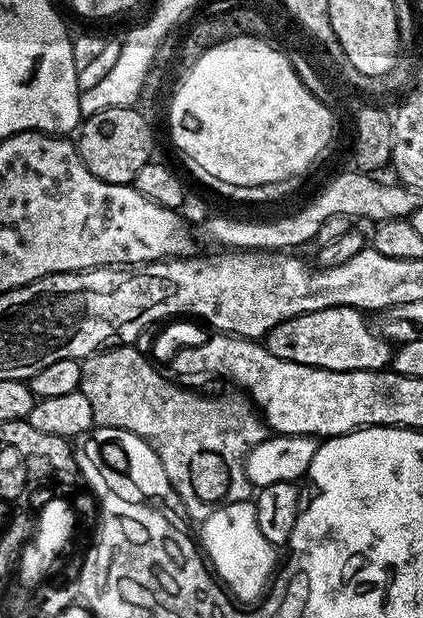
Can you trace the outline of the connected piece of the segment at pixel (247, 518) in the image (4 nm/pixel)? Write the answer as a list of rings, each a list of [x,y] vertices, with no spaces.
[[[242,500],[232,504],[223,504],[217,510],[213,510],[213,514],[209,514],[207,520],[202,521],[201,528],[203,528],[203,536],[201,532],[202,551],[215,575],[231,591],[232,597],[239,602],[258,601],[266,593],[269,581],[276,571],[275,552],[277,552],[277,548],[276,545],[269,542],[269,538],[265,538],[265,534],[261,534],[261,526],[257,526],[257,510],[254,503],[251,500]]]

